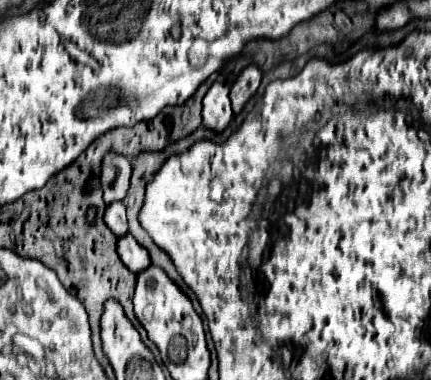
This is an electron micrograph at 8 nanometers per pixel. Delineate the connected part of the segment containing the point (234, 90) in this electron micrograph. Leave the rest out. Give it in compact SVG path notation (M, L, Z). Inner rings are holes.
M249 65L247 69L243 69L239 79L231 85L229 99L231 99L233 115L239 115L239 111L245 107L245 103L255 95L255 91L261 83L261 77L263 77L263 73L257 69L257 65Z

